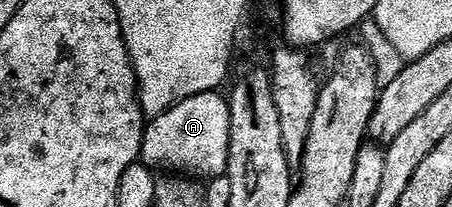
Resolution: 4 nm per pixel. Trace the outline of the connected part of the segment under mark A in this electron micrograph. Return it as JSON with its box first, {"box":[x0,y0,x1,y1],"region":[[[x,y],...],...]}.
{"box":[140,91,231,181],"region":[[[220,91],[204,92],[179,102],[161,116],[152,117],[141,143],[140,163],[161,174],[200,178],[202,181],[224,177],[229,171],[231,114],[228,99],[221,95]]]}

